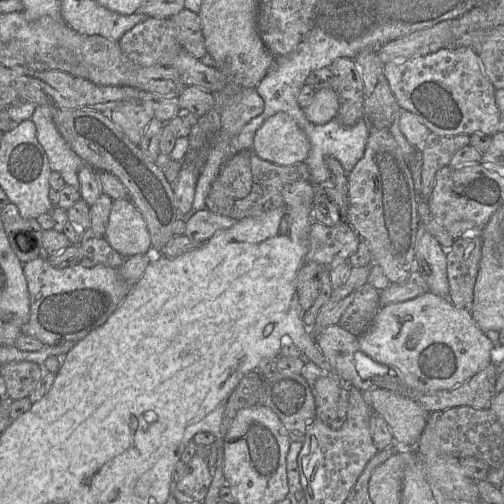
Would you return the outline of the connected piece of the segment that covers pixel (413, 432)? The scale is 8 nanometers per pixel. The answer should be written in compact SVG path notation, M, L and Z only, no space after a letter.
M367 389L363 397L389 425L397 449L415 449L429 413L412 399L387 389Z

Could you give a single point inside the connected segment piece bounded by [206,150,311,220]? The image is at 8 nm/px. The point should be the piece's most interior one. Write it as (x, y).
(269, 179)

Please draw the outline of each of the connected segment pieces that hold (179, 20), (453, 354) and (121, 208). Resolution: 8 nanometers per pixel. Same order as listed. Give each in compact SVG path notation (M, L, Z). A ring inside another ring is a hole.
M183 8L170 17L175 25L178 39L186 51L201 59L206 53L201 19L198 13Z
M430 291L410 300L381 306L369 328L358 337L358 342L361 352L373 361L389 367L404 383L421 392L457 387L500 358L495 353L493 343L478 326L470 311L457 308L448 298Z
M129 198L113 201L104 236L109 245L125 258L152 252L147 224Z

